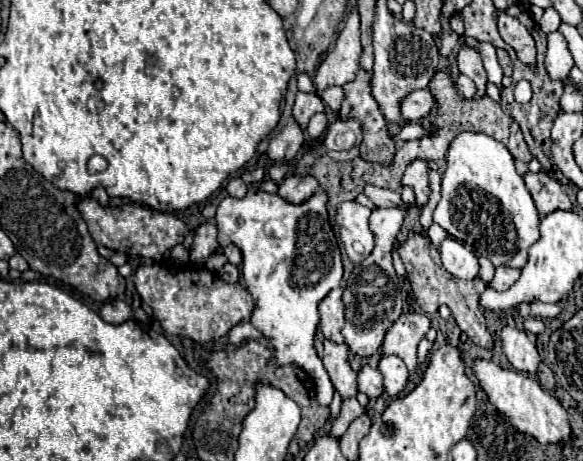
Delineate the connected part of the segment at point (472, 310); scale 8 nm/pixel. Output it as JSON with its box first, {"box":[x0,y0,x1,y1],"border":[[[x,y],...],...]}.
{"box":[399,234,493,348],"border":[[[411,234],[409,240],[407,240],[407,244],[399,246],[399,254],[401,254],[401,260],[405,264],[405,270],[409,270],[407,278],[411,282],[413,294],[415,294],[415,298],[417,298],[417,302],[419,302],[419,306],[421,306],[423,312],[433,314],[433,312],[437,312],[437,308],[441,304],[447,304],[451,308],[451,314],[457,320],[459,328],[477,346],[483,346],[483,348],[493,346],[492,335],[487,332],[485,318],[483,318],[483,314],[479,310],[479,296],[487,288],[481,278],[477,278],[477,280],[459,280],[459,278],[449,276],[449,272],[441,266],[439,252],[431,246],[429,238],[425,238],[421,234]]]}

